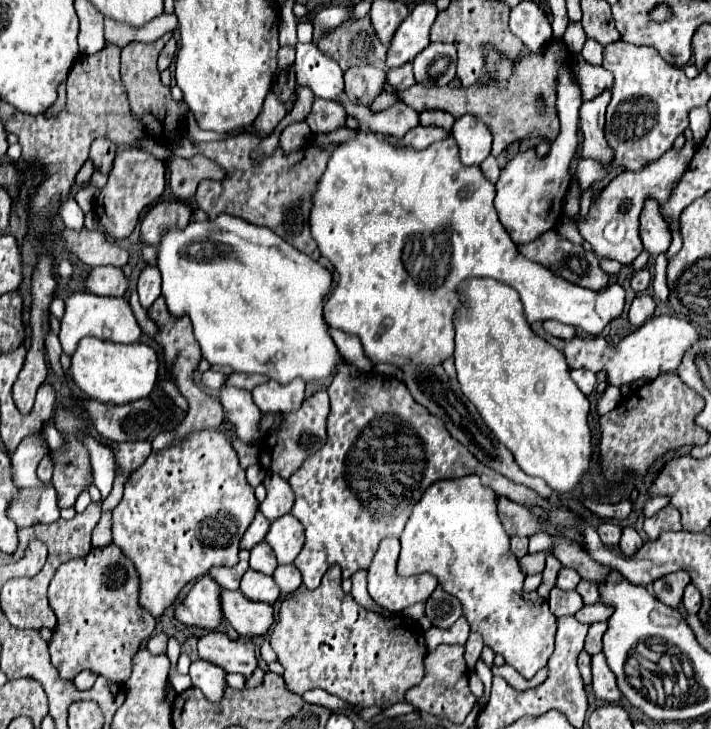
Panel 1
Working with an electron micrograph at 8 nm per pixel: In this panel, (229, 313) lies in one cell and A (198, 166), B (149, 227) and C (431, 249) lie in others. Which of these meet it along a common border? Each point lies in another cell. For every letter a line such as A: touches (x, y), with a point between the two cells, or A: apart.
A: apart
B: touches (173, 227)
C: touches (324, 315)

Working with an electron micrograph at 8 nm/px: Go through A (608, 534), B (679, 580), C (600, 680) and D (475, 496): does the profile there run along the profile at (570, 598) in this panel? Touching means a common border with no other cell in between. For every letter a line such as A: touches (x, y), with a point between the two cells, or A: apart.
A: apart
B: apart
C: apart
D: touches (549, 608)

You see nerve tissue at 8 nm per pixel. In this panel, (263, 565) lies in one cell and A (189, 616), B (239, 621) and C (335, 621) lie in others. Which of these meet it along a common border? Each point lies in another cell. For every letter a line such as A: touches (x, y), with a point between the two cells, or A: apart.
A: apart
B: apart
C: apart

